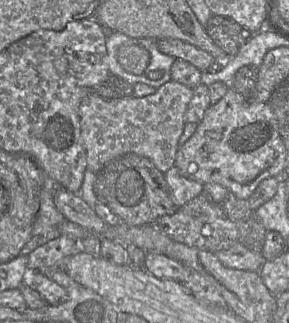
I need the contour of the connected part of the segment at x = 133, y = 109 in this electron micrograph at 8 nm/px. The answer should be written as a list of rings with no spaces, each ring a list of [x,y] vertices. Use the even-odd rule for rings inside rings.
[[[173,80],[145,97],[133,95],[107,100],[97,94],[87,95],[79,106],[86,168],[97,173],[111,160],[135,153],[150,159],[162,173],[166,173],[174,166],[178,141],[186,124],[185,113],[192,96],[193,89]]]

